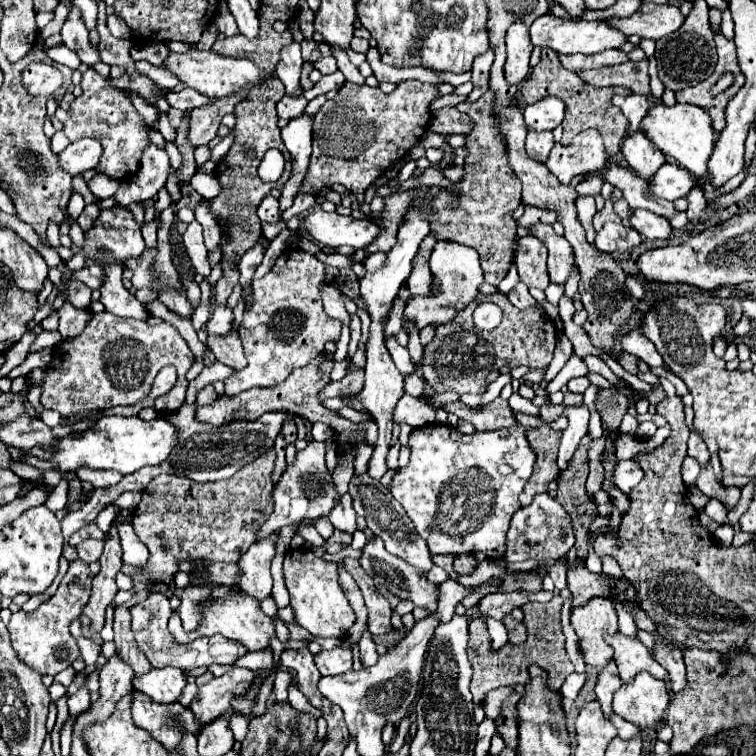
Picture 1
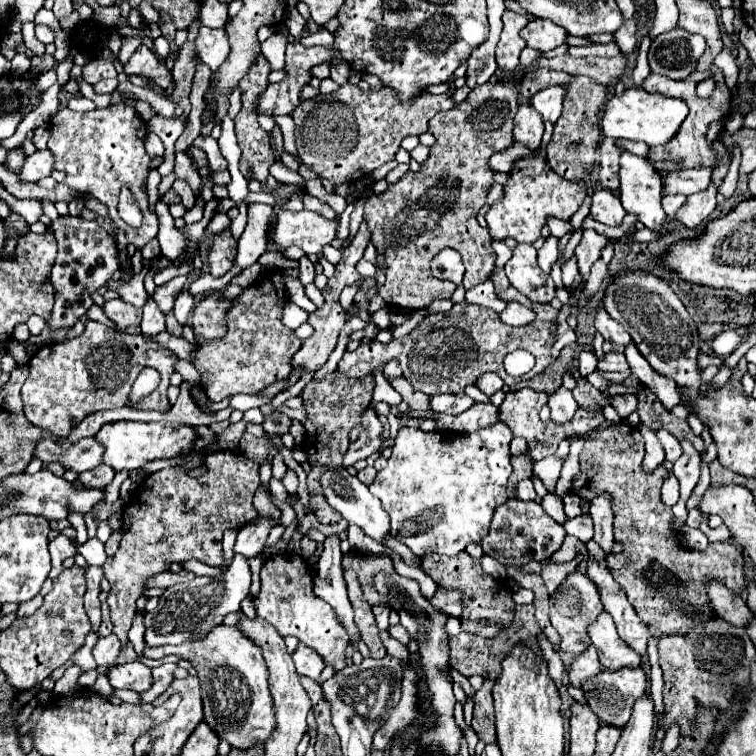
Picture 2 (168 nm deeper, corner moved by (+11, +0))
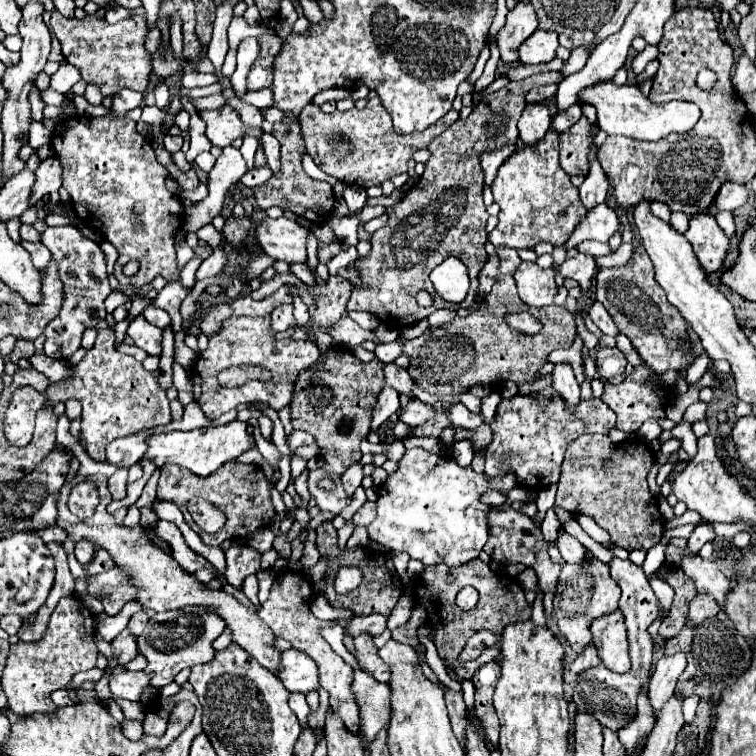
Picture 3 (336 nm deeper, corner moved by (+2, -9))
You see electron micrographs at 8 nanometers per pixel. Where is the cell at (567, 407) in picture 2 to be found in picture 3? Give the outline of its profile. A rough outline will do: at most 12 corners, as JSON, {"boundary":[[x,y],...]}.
{"boundary":[[556,364],[554,390],[576,410],[580,384],[570,364]]}

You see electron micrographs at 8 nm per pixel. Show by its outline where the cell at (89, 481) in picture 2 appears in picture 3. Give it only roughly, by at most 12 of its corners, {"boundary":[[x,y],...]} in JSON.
{"boundary":[[118,468],[108,478],[114,500],[126,496],[128,470]]}

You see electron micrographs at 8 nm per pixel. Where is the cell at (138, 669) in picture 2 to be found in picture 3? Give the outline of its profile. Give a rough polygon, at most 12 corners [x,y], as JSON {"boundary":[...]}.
{"boundary":[[144,670],[110,674],[114,698],[140,700],[150,676]]}

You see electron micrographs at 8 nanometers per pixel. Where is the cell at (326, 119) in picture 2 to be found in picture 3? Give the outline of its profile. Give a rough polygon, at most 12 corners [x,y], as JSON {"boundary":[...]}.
{"boundary":[[380,98],[298,116],[322,172],[370,188],[402,172],[458,118],[404,136]]}

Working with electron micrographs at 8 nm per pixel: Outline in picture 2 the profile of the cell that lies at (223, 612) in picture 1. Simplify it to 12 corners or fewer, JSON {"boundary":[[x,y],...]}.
{"boundary":[[237,627],[147,646],[197,669],[203,721],[235,749],[277,719],[263,653]]}

